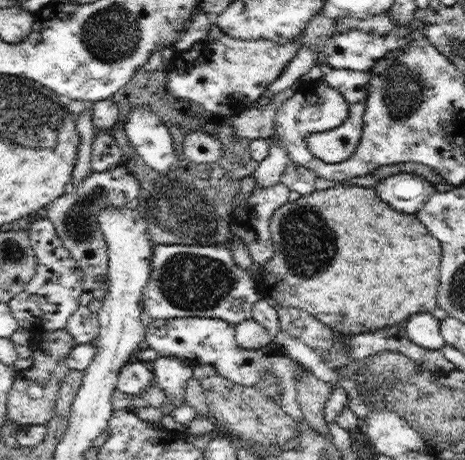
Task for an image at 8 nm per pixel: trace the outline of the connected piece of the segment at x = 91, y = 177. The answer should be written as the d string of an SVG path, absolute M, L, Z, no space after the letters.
M118 165L106 172L93 172L89 174L73 191L69 190L58 197L47 208L48 219L54 223L54 228L64 248L76 258L84 273L85 290L80 298L76 312L66 322L65 329L73 336L76 345L95 343L99 334L98 313L102 309L102 301L108 290L108 246L104 242L104 234L98 224L98 213L110 205L114 207L137 208L140 194L140 181L136 175L130 173L130 169Z

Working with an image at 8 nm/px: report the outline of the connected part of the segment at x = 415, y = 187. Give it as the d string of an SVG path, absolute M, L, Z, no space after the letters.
M396 173L381 181L373 187L386 204L400 212L419 211L426 199L436 191L433 183L416 173Z

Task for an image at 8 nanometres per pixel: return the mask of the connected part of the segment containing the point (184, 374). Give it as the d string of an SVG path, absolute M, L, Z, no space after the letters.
M172 356L160 357L154 361L152 372L155 375L155 383L167 396L165 405L173 402L174 405L186 405L184 391L186 381L193 376L193 367L186 364L184 359Z

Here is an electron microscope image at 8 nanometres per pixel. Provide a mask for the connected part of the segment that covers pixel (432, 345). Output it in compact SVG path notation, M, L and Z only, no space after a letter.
M430 312L412 314L404 325L408 339L421 348L440 350L446 345L439 330L440 320Z

